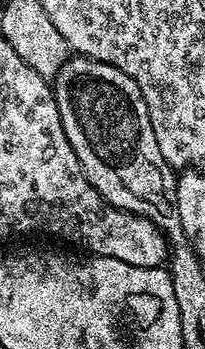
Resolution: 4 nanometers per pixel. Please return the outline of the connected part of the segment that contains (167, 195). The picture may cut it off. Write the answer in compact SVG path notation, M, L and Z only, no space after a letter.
M70 56L56 74L54 93L58 116L62 116L66 140L70 140L70 148L74 148L86 180L90 180L90 184L100 193L102 200L119 210L149 218L155 226L164 231L169 243L183 243L184 230L176 214L178 174L170 164L166 164L162 151L158 149L158 140L154 140L154 128L150 124L146 100L138 84L134 84L134 80L130 80L130 76L126 76L126 72L122 72L116 66L93 58Z

